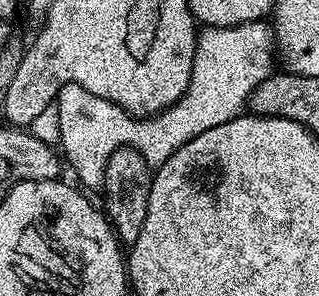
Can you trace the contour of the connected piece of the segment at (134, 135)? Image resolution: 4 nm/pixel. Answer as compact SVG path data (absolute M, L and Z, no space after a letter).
M258 21L230 27L205 27L197 36L195 61L185 96L155 117L128 115L119 105L103 97L95 97L95 93L87 93L83 85L68 83L55 100L64 162L73 166L82 188L100 188L104 184L107 161L111 153L121 147L136 149L149 162L150 168L162 167L167 157L183 149L187 141L199 137L199 133L207 133L207 129L223 125L242 114L253 90L268 75L274 74L273 65L274 32L268 22Z

